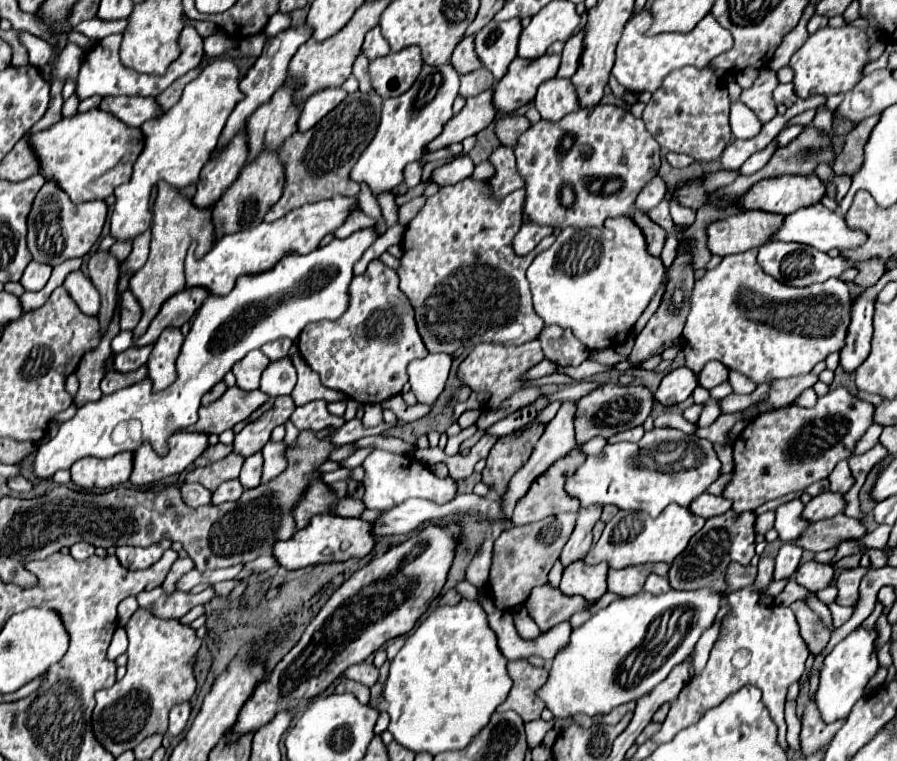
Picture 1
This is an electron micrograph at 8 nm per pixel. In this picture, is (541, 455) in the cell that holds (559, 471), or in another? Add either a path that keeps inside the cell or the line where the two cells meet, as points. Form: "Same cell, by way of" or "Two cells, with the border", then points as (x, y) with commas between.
Two cells, with the border (512, 516), (516, 504), (528, 493), (534, 480), (538, 476), (542, 476), (554, 462), (557, 462), (566, 454), (578, 448)

